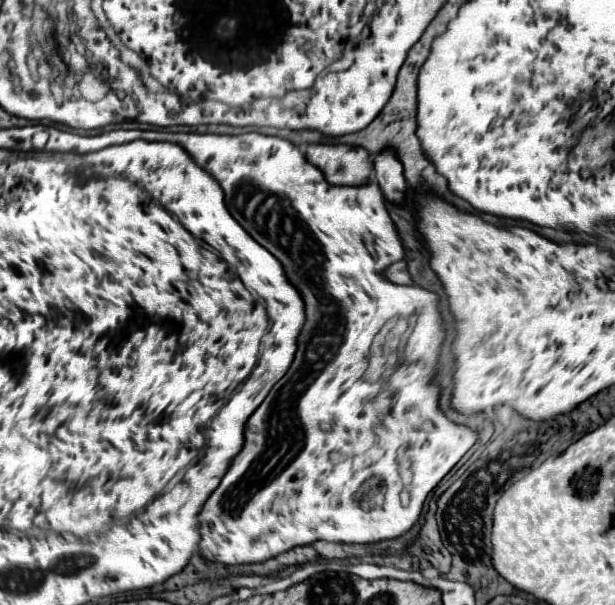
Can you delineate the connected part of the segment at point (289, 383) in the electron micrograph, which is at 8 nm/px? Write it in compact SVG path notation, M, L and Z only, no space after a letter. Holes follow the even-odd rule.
M58 128L46 130L50 140L44 150L54 152L86 154L136 138L180 144L218 180L224 190L226 208L234 220L284 264L290 282L306 300L306 324L298 338L296 358L284 378L270 390L266 400L246 422L244 450L234 458L232 468L200 512L202 556L222 564L264 562L290 548L312 544L316 540L370 544L408 532L416 524L430 490L458 464L478 436L470 428L446 420L438 408L438 388L430 382L444 340L438 296L418 286L392 284L380 274L386 266L404 258L404 248L396 226L386 212L384 196L376 180L358 188L332 186L322 172L304 158L304 152L298 146L284 138L258 132L228 136L110 130L98 136L78 136ZM394 316L400 318L392 333L404 333L404 342L397 348L399 358L395 371L382 388L380 382L366 382L362 374L368 368L370 348L376 334Z

